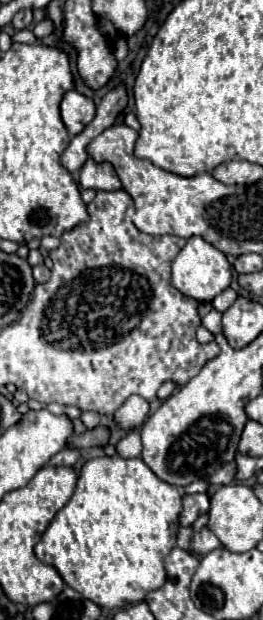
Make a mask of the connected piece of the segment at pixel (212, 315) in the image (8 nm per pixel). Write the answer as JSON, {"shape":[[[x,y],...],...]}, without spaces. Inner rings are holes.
{"shape":[[[211,310],[211,312],[201,320],[201,324],[203,324],[211,334],[219,334],[219,332],[221,332],[221,312]]]}

